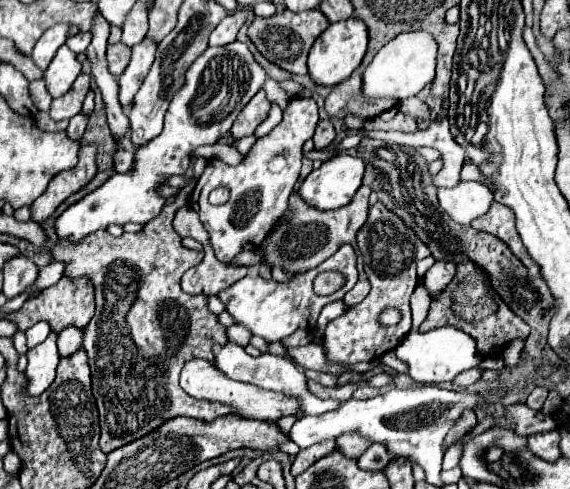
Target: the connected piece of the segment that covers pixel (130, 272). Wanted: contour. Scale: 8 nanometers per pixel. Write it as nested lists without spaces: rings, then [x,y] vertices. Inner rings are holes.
[[[193,183],[187,185],[185,189],[181,189],[179,195],[177,195],[171,203],[167,203],[167,205],[163,207],[163,211],[161,211],[153,221],[149,221],[141,233],[123,233],[121,237],[113,237],[113,235],[109,235],[107,231],[97,231],[97,233],[93,233],[93,235],[87,235],[87,239],[83,239],[83,241],[77,243],[77,245],[55,243],[55,247],[51,249],[53,259],[57,259],[57,261],[67,261],[65,275],[69,275],[71,279],[81,277],[81,275],[83,275],[83,277],[89,277],[89,279],[93,281],[93,287],[95,287],[95,303],[97,303],[97,309],[95,309],[93,319],[89,321],[89,325],[87,325],[85,331],[83,331],[83,347],[85,347],[85,351],[87,351],[87,359],[89,359],[89,367],[91,367],[91,381],[93,381],[93,395],[95,395],[95,399],[97,399],[97,409],[99,409],[99,425],[101,425],[101,441],[99,441],[99,445],[101,445],[103,453],[111,453],[113,449],[119,449],[119,447],[123,447],[125,443],[131,443],[133,439],[141,439],[143,435],[147,435],[149,431],[155,431],[155,427],[161,427],[161,423],[165,423],[165,421],[169,421],[169,419],[175,419],[177,415],[181,415],[181,417],[191,417],[191,419],[201,419],[201,421],[211,421],[211,419],[219,419],[219,417],[225,417],[225,415],[229,415],[229,413],[235,413],[233,407],[223,407],[223,405],[217,403],[217,401],[195,401],[195,399],[189,397],[189,395],[181,389],[181,385],[179,385],[179,371],[183,369],[185,361],[189,361],[189,359],[193,359],[193,357],[201,357],[201,359],[207,359],[207,361],[215,363],[213,351],[211,351],[211,343],[213,343],[213,341],[219,343],[219,345],[225,345],[225,343],[227,343],[225,327],[219,323],[217,315],[213,315],[213,313],[209,311],[209,307],[207,307],[207,297],[205,297],[205,295],[187,295],[187,293],[181,291],[181,285],[179,285],[181,275],[183,275],[187,269],[191,269],[193,265],[201,263],[201,259],[203,259],[203,253],[185,249],[185,247],[181,245],[181,237],[175,233],[175,229],[173,229],[173,225],[171,225],[175,211],[177,211],[181,205],[187,205],[191,191],[193,191]]]

